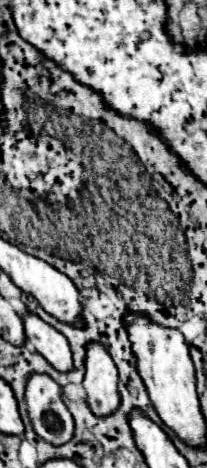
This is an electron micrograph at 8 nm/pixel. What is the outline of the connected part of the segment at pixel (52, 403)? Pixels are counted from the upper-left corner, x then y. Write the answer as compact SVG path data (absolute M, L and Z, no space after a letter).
M34 373L30 377L26 405L34 431L44 441L58 447L74 437L74 419L60 397L60 387L48 375Z

